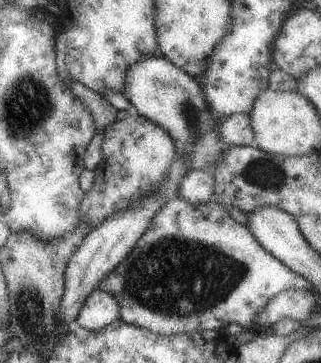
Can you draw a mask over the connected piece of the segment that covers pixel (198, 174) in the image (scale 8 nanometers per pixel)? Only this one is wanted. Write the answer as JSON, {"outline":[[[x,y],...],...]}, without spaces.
{"outline":[[[188,170],[179,185],[179,197],[192,205],[210,202],[215,179],[206,170]]]}

